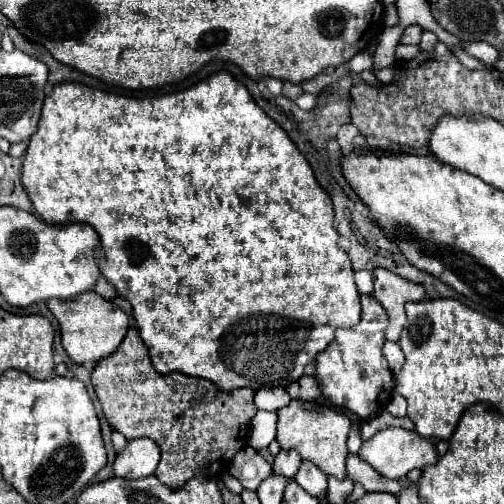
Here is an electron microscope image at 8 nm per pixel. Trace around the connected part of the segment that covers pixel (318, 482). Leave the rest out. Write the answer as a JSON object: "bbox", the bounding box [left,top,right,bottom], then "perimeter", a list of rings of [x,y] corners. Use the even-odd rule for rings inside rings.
{"bbox":[295,461,327,497],"perimeter":[[[303,461],[297,475],[295,475],[295,481],[305,489],[309,491],[309,495],[313,497],[323,497],[325,495],[325,487],[327,487],[327,477],[325,473],[319,471],[317,465],[309,463],[309,461]]]}

